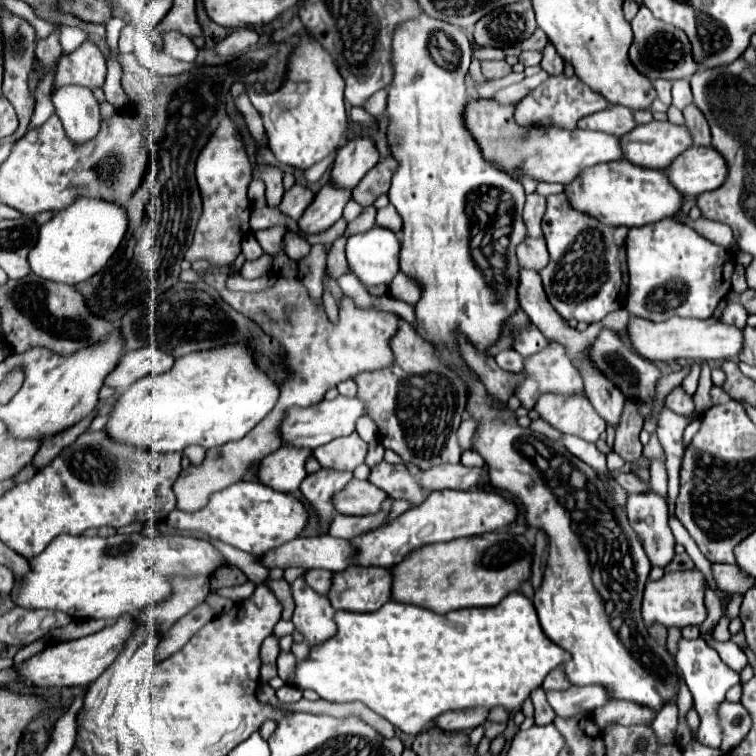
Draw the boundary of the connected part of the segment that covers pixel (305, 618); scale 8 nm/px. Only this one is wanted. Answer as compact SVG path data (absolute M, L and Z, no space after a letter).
M297 578L293 584L293 598L295 598L295 612L293 624L295 630L303 634L309 648L323 644L329 636L335 636L337 626L333 622L333 606L327 596L313 592L303 578Z

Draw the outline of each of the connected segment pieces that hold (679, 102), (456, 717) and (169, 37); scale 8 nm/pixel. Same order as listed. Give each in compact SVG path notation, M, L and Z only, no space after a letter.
M677 80L673 82L673 102L675 108L683 110L685 106L693 104L693 96L691 96L691 86L687 80Z
M471 708L471 710L453 710L437 716L435 726L439 726L443 732L469 732L475 726L483 724L487 718L487 710Z
M167 32L163 36L163 52L175 60L193 62L197 56L197 46L189 36L181 36L179 32Z

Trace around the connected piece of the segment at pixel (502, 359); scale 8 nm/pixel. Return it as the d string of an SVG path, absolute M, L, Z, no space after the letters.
M505 350L505 352L499 352L495 356L497 364L503 368L503 370L509 370L509 372L521 372L523 368L523 356L515 350Z

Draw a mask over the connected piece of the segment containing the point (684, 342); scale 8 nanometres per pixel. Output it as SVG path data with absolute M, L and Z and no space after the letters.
M631 316L625 328L625 338L629 340L631 348L635 348L637 354L641 354L645 360L651 360L651 362L671 362L679 358L729 360L729 358L739 356L743 348L743 332L713 318L697 320L697 318L673 316L665 322L651 322L645 318Z

